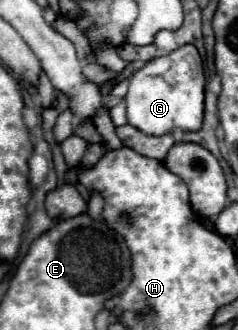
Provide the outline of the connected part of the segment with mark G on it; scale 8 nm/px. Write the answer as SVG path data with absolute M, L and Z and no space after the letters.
M182 45L164 57L150 59L132 75L124 101L128 123L146 135L160 137L176 129L198 131L204 115L204 67L198 49Z

